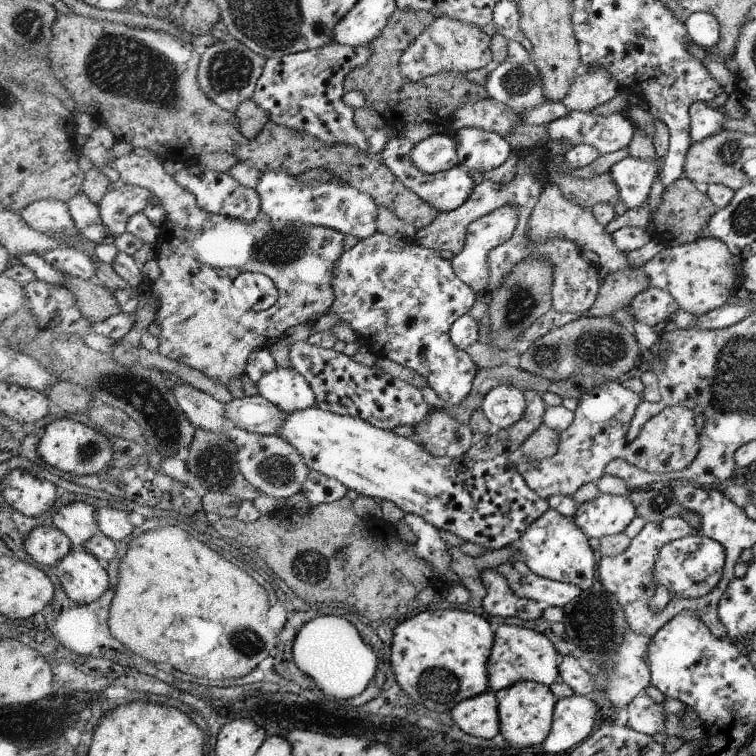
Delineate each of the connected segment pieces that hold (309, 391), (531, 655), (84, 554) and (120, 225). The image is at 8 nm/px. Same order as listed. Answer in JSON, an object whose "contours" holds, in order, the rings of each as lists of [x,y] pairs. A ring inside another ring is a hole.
{"contours":[[[[294,367],[274,368],[257,382],[257,387],[266,400],[290,414],[317,406],[313,387]]],[[[500,624],[494,640],[493,652],[490,652],[489,656],[489,688],[497,693],[524,681],[550,686],[560,679],[560,669],[556,660],[558,660],[558,652],[544,634],[522,626]]],[[[75,548],[58,564],[60,580],[72,600],[90,604],[113,587],[112,576],[95,554]]],[[[125,185],[120,189],[110,190],[100,205],[104,224],[112,234],[122,236],[128,232],[132,218],[152,206],[150,198],[154,196],[156,197],[156,194],[150,188],[136,185]]]]}

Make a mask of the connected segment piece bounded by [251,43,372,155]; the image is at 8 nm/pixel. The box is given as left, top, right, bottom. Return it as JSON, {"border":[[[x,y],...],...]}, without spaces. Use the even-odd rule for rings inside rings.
{"border":[[[330,43],[322,48],[312,50],[306,49],[304,52],[289,54],[279,58],[269,58],[265,61],[263,74],[256,83],[252,100],[268,112],[268,118],[280,126],[286,128],[294,128],[298,132],[306,132],[318,140],[322,140],[322,144],[348,144],[348,146],[356,146],[362,154],[368,155],[368,139],[364,137],[364,133],[358,130],[358,125],[354,120],[356,112],[350,106],[346,106],[342,102],[342,92],[344,90],[344,80],[350,71],[368,62],[368,58],[372,56],[370,43],[363,46],[348,46],[340,43]]]}

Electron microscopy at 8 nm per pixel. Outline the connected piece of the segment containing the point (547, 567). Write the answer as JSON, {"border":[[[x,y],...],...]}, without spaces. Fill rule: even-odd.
{"border":[[[548,509],[518,540],[516,560],[523,562],[536,576],[553,581],[573,584],[580,590],[588,590],[596,578],[596,556],[588,544],[588,537],[576,521],[554,509]]]}

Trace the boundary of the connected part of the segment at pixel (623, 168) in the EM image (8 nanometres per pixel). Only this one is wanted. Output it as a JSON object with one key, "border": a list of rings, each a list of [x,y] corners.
{"border":[[[626,157],[611,167],[610,176],[613,176],[614,184],[620,188],[626,208],[630,209],[642,206],[649,200],[652,182],[660,171],[660,164],[655,160],[644,162],[635,157]]]}

